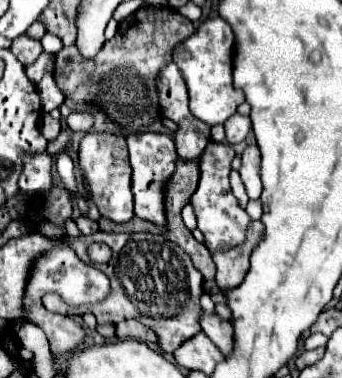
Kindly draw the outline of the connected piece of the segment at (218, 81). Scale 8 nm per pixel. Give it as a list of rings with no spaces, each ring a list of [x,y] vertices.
[[[221,16],[205,20],[193,36],[183,40],[173,50],[173,60],[183,72],[189,88],[191,112],[209,126],[223,124],[229,116],[235,114],[237,106],[245,102],[245,94],[241,90],[235,90],[231,84],[233,52],[235,52],[235,34]]]

